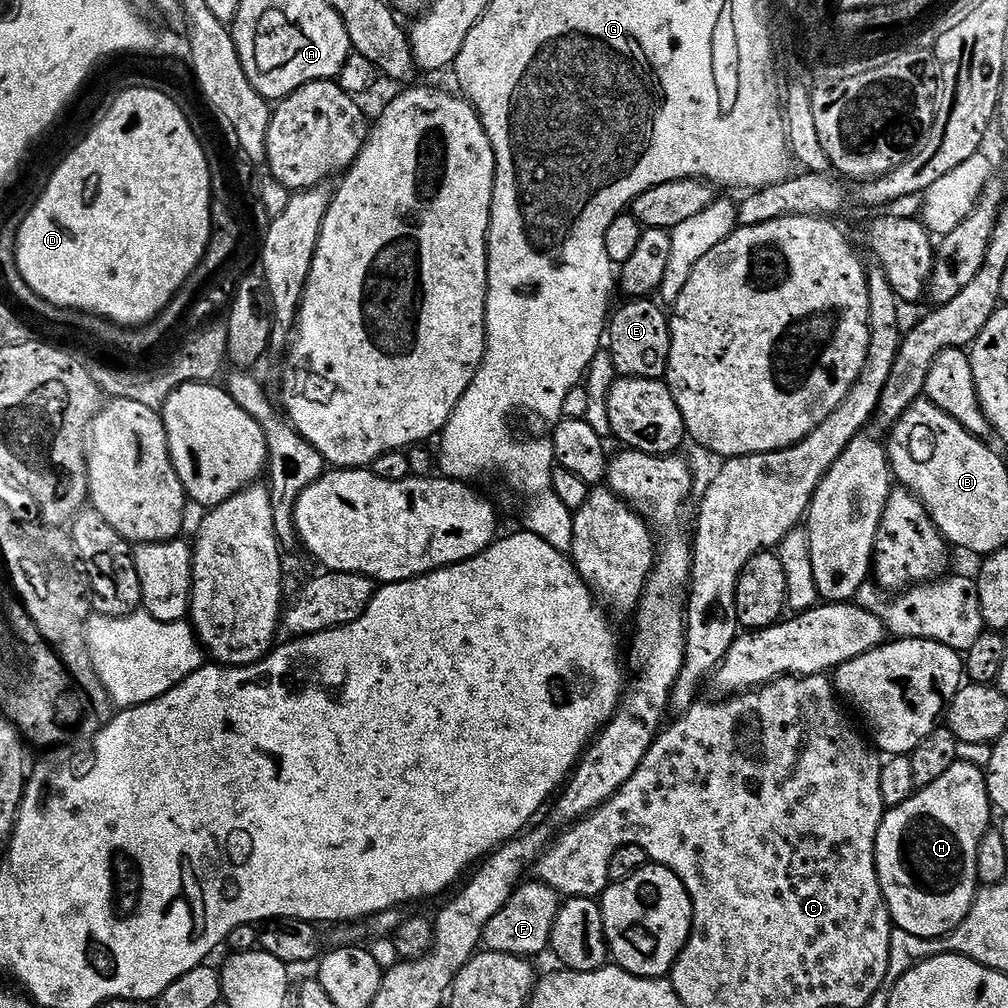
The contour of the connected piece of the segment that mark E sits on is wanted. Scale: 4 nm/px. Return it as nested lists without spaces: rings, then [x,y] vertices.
[[[632,298],[612,316],[612,325],[606,328],[606,344],[612,347],[620,376],[645,376],[661,379],[668,372],[668,355],[672,349],[670,316],[655,304],[652,298]]]

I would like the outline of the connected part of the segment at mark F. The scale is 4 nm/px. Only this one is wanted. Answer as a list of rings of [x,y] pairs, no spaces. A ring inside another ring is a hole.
[[[538,880],[527,881],[520,885],[515,895],[484,928],[483,947],[489,952],[506,954],[507,956],[523,956],[533,958],[540,951],[549,947],[548,939],[552,933],[552,919],[560,909],[562,897],[560,893],[553,892],[548,884]]]

